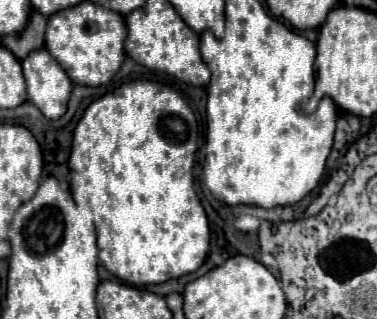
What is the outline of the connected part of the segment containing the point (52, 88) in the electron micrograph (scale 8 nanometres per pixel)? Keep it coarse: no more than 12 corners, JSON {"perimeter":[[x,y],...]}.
{"perimeter":[[46,49],[22,59],[28,101],[62,117],[72,81]]}

